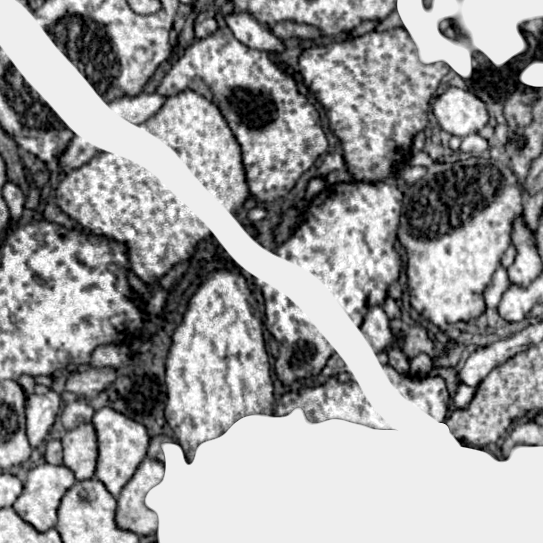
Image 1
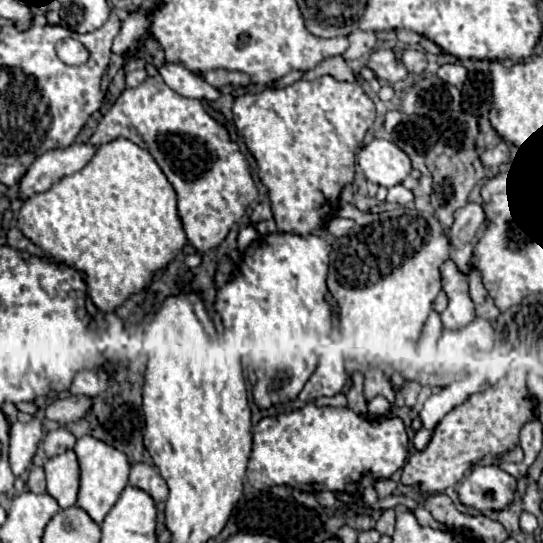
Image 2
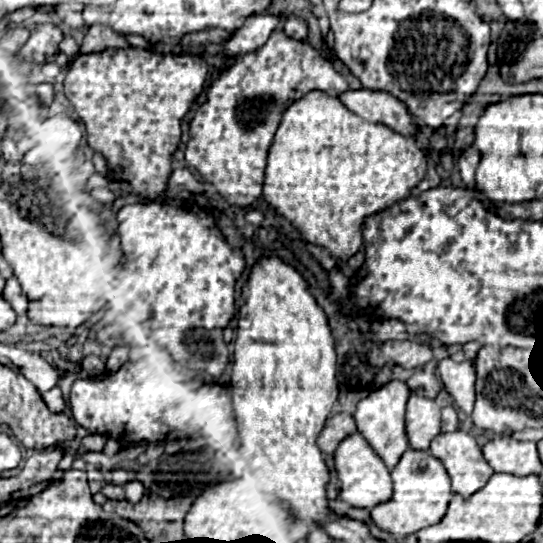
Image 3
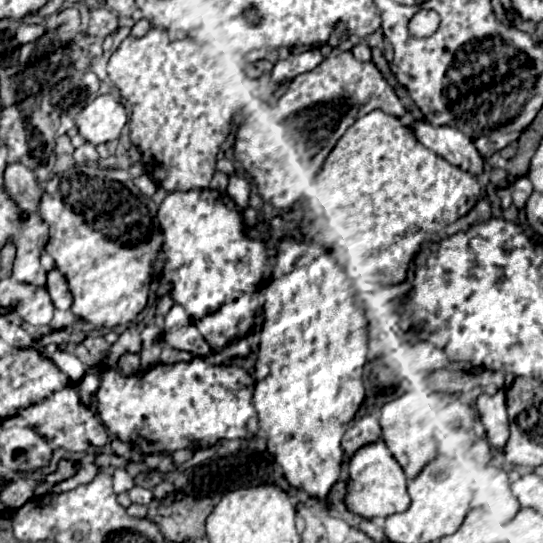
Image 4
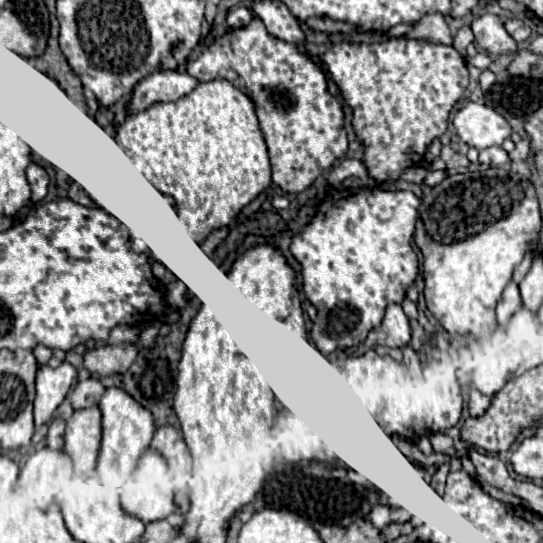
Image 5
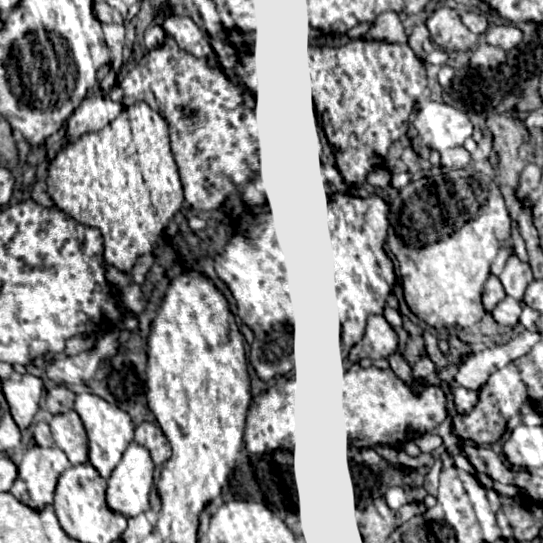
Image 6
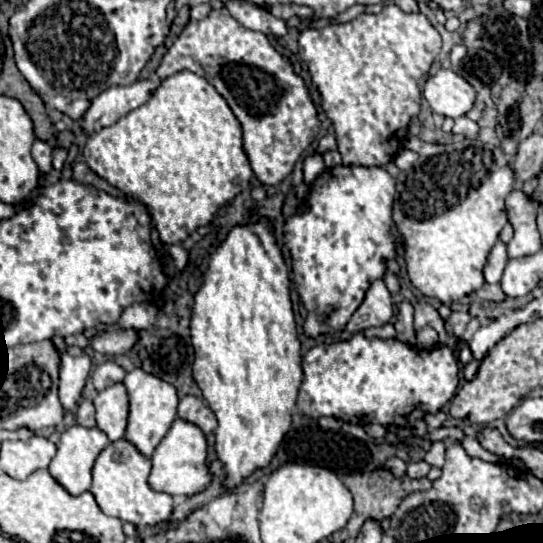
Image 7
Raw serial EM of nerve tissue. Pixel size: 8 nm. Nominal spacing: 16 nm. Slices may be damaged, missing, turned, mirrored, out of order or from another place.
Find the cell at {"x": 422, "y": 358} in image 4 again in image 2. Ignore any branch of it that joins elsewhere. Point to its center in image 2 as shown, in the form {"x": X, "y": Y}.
{"x": 93, "y": 384}

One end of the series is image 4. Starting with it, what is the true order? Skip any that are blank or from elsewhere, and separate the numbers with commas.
4, 7, 2, 1, 3, 5, 6

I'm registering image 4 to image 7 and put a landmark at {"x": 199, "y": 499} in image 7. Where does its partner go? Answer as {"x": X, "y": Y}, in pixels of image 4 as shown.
{"x": 359, "y": 520}

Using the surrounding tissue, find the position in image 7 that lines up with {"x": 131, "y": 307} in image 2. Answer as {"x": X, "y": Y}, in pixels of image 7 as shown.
{"x": 197, "y": 239}

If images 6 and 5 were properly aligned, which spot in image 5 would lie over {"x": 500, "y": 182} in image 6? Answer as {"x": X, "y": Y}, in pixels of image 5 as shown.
{"x": 538, "y": 183}

